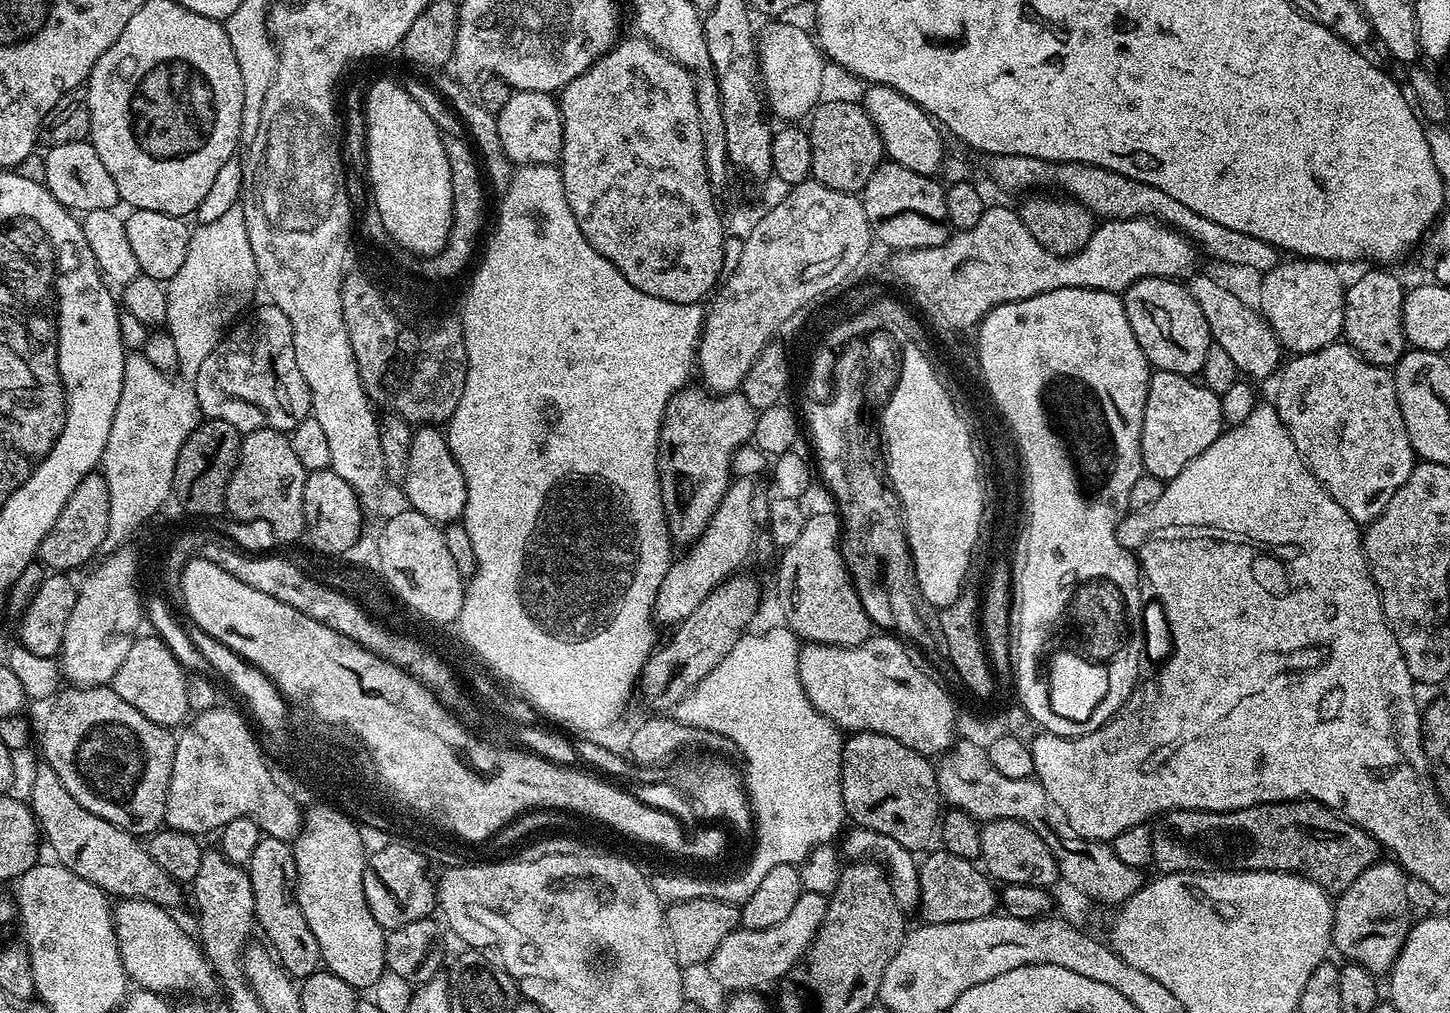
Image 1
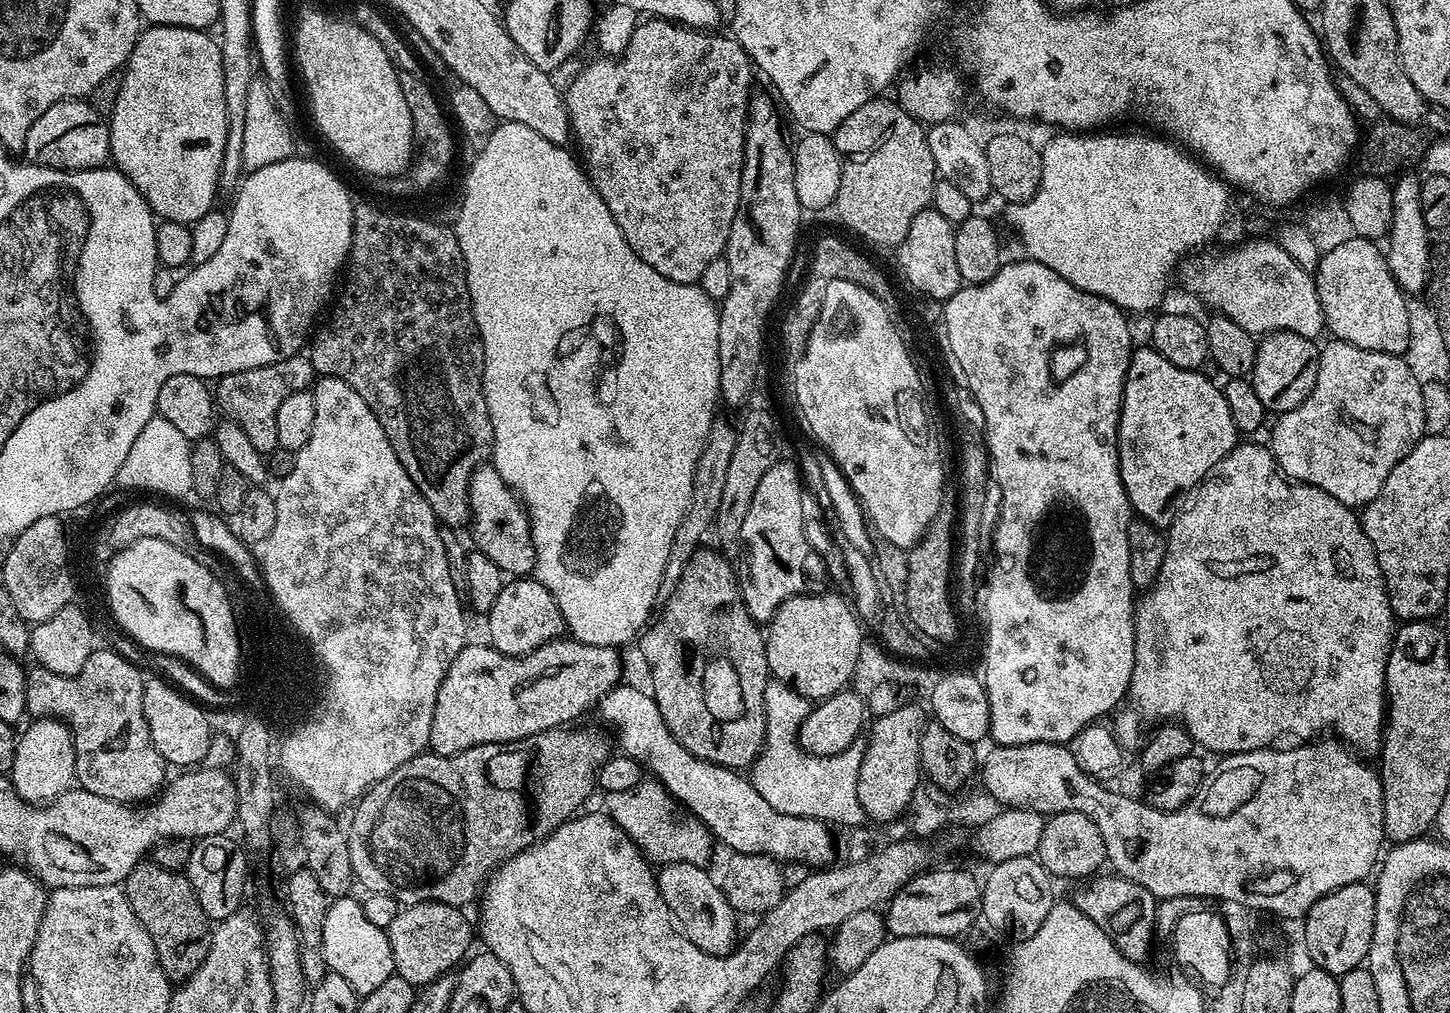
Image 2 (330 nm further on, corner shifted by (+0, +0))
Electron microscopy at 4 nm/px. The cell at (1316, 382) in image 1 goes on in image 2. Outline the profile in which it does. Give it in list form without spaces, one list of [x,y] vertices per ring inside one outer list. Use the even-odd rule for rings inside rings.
[[[1335,338],[1329,339],[1329,341],[1328,345],[1320,348],[1318,378],[1314,382],[1314,390],[1310,390],[1306,402],[1294,406],[1294,410],[1281,412],[1275,417],[1276,425],[1271,425],[1270,428],[1270,447],[1272,457],[1280,465],[1280,471],[1289,480],[1302,480],[1306,484],[1318,486],[1318,490],[1326,490],[1326,494],[1338,498],[1338,502],[1342,502],[1347,508],[1360,510],[1371,500],[1378,498],[1378,490],[1382,490],[1382,482],[1386,482],[1386,478],[1390,478],[1390,470],[1394,470],[1394,466],[1398,466],[1398,462],[1402,462],[1402,458],[1406,458],[1406,454],[1410,454],[1410,450],[1414,450],[1416,443],[1426,434],[1421,384],[1418,378],[1411,373],[1404,356],[1391,356],[1385,352],[1362,350],[1358,346],[1350,346],[1350,342],[1342,342]]]

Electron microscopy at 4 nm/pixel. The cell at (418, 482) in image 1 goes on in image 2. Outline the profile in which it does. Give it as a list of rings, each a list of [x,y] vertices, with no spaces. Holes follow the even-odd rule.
[[[485,462],[476,469],[468,487],[468,511],[475,551],[486,554],[505,574],[512,578],[524,578],[535,573],[536,555],[532,545],[532,526],[527,511],[517,493],[502,482],[502,474]]]

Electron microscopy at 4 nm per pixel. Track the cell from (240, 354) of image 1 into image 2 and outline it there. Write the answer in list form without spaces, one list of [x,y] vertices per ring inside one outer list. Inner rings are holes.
[[[307,355],[282,358],[282,362],[270,362],[270,366],[258,366],[254,370],[242,370],[219,377],[214,384],[214,399],[219,411],[233,420],[250,438],[250,443],[263,454],[280,447],[278,442],[278,410],[286,398],[295,392],[311,389],[314,383],[312,361]]]

